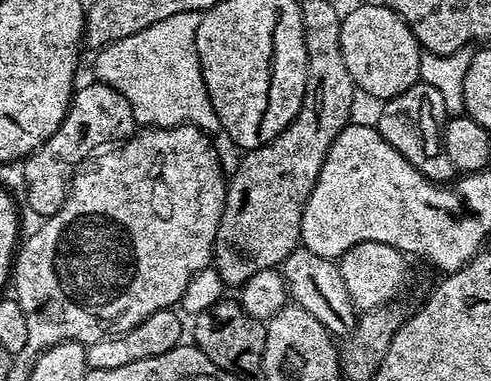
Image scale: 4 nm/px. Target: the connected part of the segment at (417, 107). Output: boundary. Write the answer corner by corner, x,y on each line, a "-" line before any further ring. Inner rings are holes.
418,81
403,94
397,95
386,103
387,106
379,114
377,129
379,135
390,144
417,172
421,172
430,182
447,184
456,177
457,171
449,156
443,150
443,128
449,115
445,101
436,88
-
452,177
452,178
451,178

